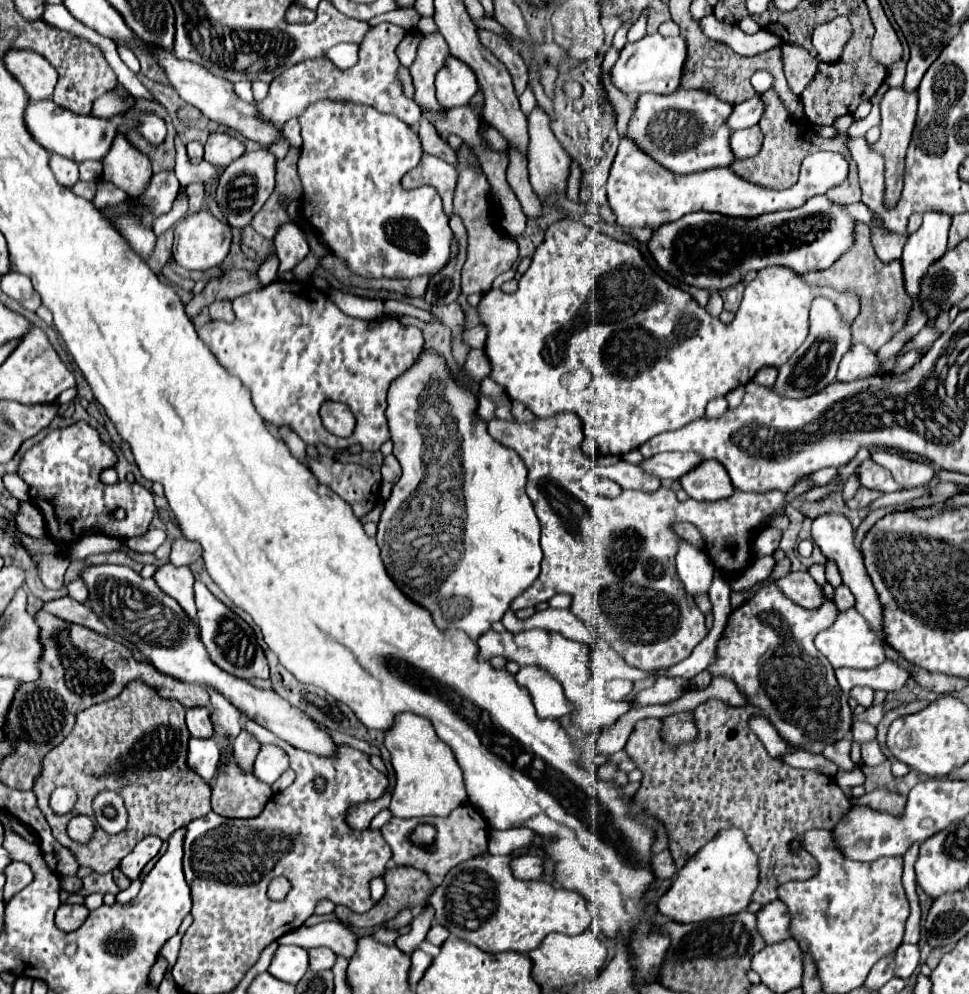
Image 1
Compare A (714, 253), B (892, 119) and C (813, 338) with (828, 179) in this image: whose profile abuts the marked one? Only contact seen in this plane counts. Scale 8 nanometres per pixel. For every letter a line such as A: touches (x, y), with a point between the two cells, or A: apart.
A: touches (734, 216)
B: apart
C: apart

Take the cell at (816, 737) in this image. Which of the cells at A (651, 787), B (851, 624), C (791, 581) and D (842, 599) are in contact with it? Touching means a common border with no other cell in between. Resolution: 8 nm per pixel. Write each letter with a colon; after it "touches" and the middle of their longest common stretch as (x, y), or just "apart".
A: touches (758, 707)
B: touches (817, 648)
C: touches (794, 600)
D: touches (836, 606)

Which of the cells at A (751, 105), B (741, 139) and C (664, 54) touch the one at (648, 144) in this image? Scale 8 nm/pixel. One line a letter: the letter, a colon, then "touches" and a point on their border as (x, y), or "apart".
A: touches (728, 118)
B: touches (731, 147)
C: touches (657, 92)

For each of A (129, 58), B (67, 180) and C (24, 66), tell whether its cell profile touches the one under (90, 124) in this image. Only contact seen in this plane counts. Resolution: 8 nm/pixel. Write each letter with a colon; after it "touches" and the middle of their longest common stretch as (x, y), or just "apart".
A: apart
B: touches (65, 156)
C: touches (41, 99)

